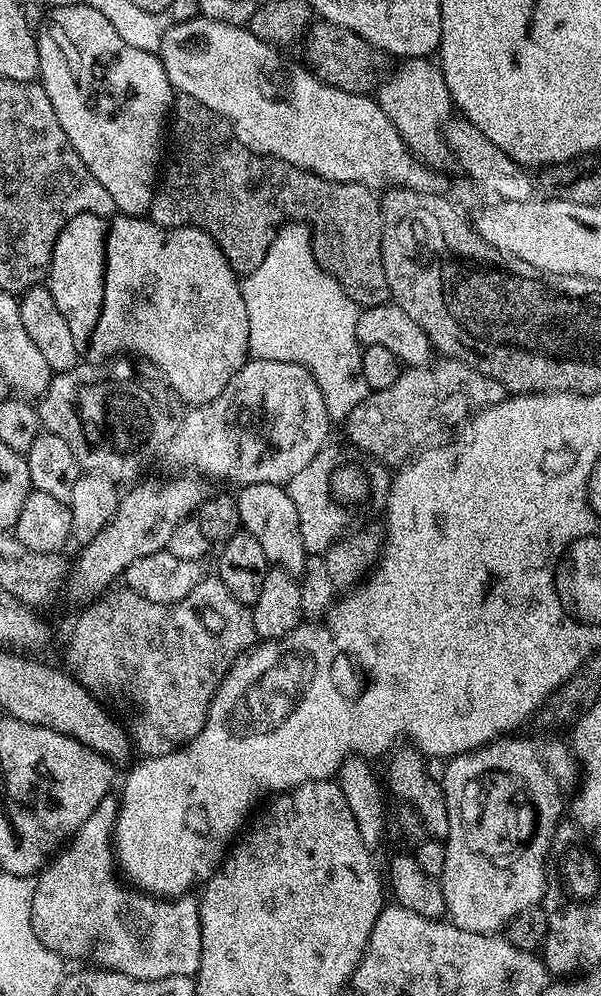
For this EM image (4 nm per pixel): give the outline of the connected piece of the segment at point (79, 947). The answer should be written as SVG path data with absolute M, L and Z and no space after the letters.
M115 795L104 796L102 802L94 806L90 818L86 818L75 836L67 841L63 851L53 855L43 871L35 877L36 889L32 903L34 934L38 934L43 944L62 958L92 955L100 963L97 965L101 969L121 972L132 980L161 980L171 976L195 977L200 969L202 954L199 903L188 894L179 898L157 898L122 883L118 875L118 864L114 859L117 807L118 800Z

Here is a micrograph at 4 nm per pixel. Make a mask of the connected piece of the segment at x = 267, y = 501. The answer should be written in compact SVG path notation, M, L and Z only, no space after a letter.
M270 482L246 484L235 493L235 497L243 531L258 538L269 565L281 568L290 576L299 577L309 553L304 550L302 530L298 526L298 510L294 510L294 502L290 502L287 487Z

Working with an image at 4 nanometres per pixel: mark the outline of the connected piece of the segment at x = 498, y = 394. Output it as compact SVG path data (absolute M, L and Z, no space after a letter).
M440 358L423 368L405 367L401 371L398 382L394 382L394 386L386 386L386 390L377 392L369 391L365 400L358 402L358 406L350 410L342 428L348 435L347 443L351 447L359 448L361 452L365 452L374 460L379 460L385 466L399 466L419 452L422 446L436 438L431 436L438 435L443 428L455 429L463 425L481 408L502 402L505 395L506 389L494 378L486 378L486 374L478 374L478 370L466 366L458 359Z

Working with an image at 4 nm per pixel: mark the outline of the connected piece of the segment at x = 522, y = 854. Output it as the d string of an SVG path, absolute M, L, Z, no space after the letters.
M508 734L499 740L493 740L492 743L484 745L482 748L476 748L473 752L464 752L461 756L451 757L445 766L445 776L442 781L444 789L444 801L446 810L450 818L450 830L446 841L446 866L442 874L438 877L440 889L444 895L444 907L446 909L447 919L462 930L471 932L482 932L485 934L500 934L507 929L508 924L522 910L537 907L544 899L544 886L546 883L546 861L548 859L548 847L552 841L552 835L557 824L552 818L552 800L548 794L542 796L540 806L536 800L536 772L542 772L542 754L550 748L550 738L540 738L540 740L531 740L528 736L521 734Z

